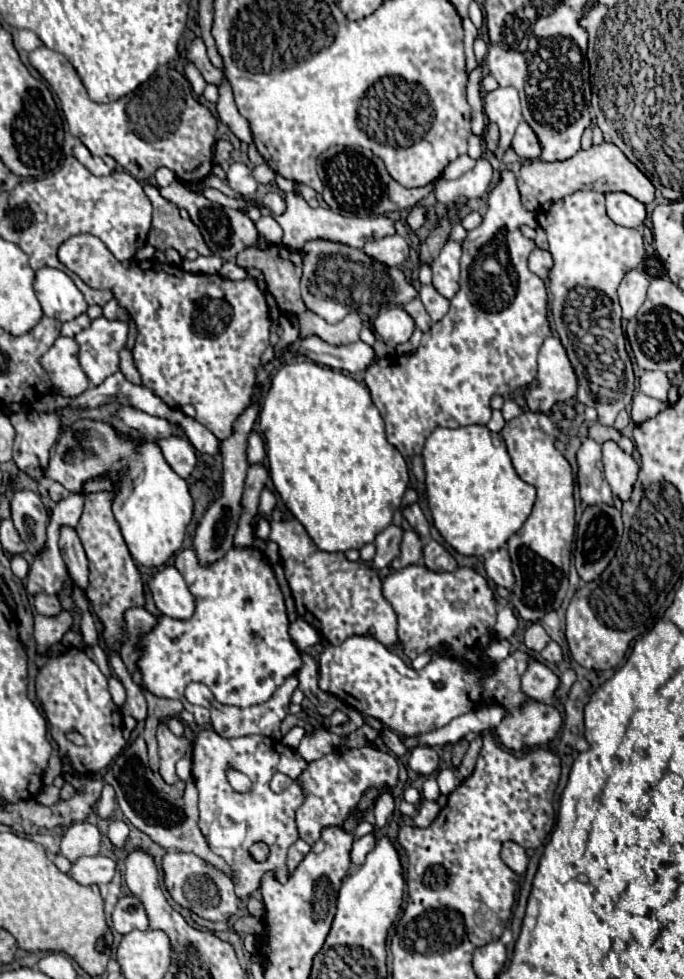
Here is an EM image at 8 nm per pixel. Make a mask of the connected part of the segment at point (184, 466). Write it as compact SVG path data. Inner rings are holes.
M174 435L168 439L156 439L154 443L160 447L166 463L172 467L172 471L176 471L182 479L188 479L196 465L194 445L190 445L190 441L180 435Z

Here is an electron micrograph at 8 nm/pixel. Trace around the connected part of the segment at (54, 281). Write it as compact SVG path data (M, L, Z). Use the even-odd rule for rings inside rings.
M40 269L36 271L34 281L36 297L42 305L46 317L54 317L58 321L72 321L78 315L86 313L88 305L74 285L74 281L60 269Z

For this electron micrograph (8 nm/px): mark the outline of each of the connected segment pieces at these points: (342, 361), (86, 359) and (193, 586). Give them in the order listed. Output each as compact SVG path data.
M308 337L308 339L298 339L290 351L302 353L320 365L348 371L348 373L364 371L376 359L374 349L364 341L334 347L324 343L320 337Z
M106 317L94 319L88 329L84 329L82 333L78 333L74 337L80 345L80 367L84 369L84 373L92 381L92 385L100 385L106 377L110 377L112 373L118 371L120 351L126 347L126 337L128 337L128 323L120 321L120 319L110 321Z
M256 547L230 549L230 553L222 557L222 561L216 561L214 565L210 565L210 569L202 569L198 565L194 549L186 549L176 553L174 567L186 579L188 589L196 599L196 611L190 621L178 621L162 615L158 617L158 625L152 629L152 633L144 635L144 651L138 667L146 689L152 691L156 697L180 699L188 711L190 703L184 697L184 689L192 681L206 683L222 705L252 707L268 701L274 691L286 681L286 677L294 675L302 667L302 659L300 651L288 635L284 597L266 555Z

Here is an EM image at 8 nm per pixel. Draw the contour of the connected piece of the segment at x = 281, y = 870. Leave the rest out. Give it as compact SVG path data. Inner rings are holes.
M202 729L194 741L192 757L192 777L200 793L200 831L204 833L210 849L220 855L236 873L236 895L240 899L250 897L262 883L262 875L272 871L280 883L286 883L286 851L298 841L298 831L294 823L296 809L304 803L304 791L300 785L300 775L308 763L290 747L266 735L250 735L238 739L220 737L212 729ZM228 769L242 771L252 779L250 793L236 793L226 777ZM274 773L284 773L292 779L292 787L282 793L270 789L270 779ZM264 841L270 847L270 857L264 863L256 863L248 849L252 843Z

